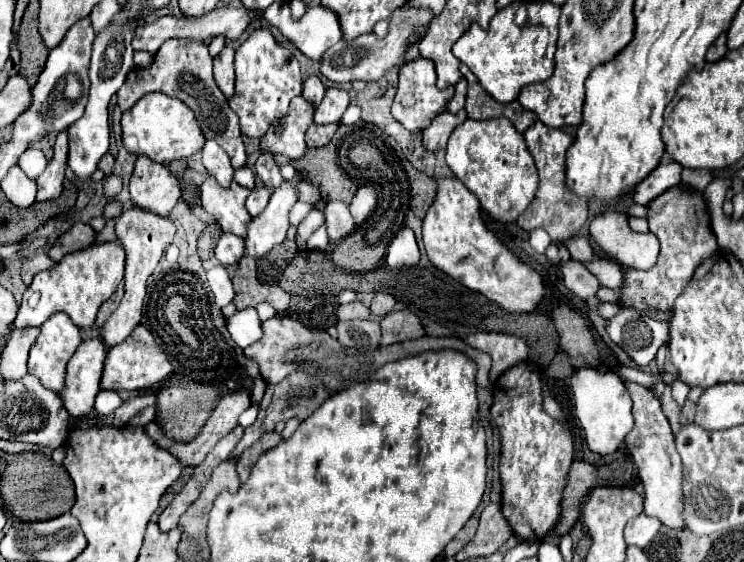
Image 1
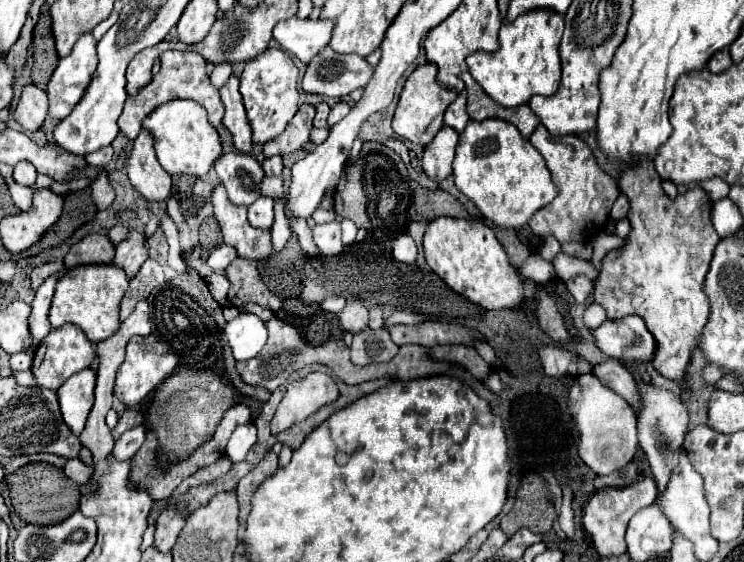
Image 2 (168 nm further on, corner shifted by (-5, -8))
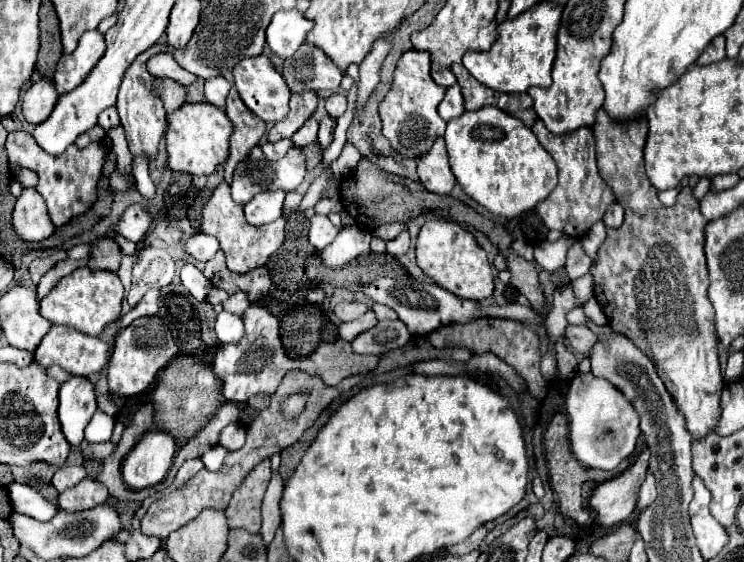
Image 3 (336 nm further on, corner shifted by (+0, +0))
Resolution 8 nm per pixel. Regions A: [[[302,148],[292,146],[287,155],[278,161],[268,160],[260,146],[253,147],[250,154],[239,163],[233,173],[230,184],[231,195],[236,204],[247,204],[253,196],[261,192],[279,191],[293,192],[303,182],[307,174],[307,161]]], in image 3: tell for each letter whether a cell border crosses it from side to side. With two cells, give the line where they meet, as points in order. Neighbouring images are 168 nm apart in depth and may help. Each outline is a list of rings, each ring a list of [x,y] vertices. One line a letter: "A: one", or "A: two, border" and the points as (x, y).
A: one

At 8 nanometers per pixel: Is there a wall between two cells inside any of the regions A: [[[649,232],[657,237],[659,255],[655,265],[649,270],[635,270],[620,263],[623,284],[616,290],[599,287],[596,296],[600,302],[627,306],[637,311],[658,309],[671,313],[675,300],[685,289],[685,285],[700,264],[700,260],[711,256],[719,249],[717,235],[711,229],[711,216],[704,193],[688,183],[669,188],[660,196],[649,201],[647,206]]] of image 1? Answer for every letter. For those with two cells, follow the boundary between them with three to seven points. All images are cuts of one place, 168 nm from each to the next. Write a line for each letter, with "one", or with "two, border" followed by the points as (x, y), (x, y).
A: one

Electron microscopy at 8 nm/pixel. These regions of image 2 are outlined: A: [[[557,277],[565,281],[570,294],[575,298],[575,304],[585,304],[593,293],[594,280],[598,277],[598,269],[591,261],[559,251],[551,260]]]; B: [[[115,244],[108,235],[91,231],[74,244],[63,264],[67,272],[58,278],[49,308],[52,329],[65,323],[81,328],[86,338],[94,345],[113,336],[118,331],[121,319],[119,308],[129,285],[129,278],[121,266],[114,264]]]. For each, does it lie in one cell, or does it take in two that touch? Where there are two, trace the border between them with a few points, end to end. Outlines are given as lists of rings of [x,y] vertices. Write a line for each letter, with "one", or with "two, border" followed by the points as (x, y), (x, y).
A: two, border (593, 280), (581, 274), (565, 281)
B: two, border (112, 263), (83, 263), (74, 265), (67, 270)

